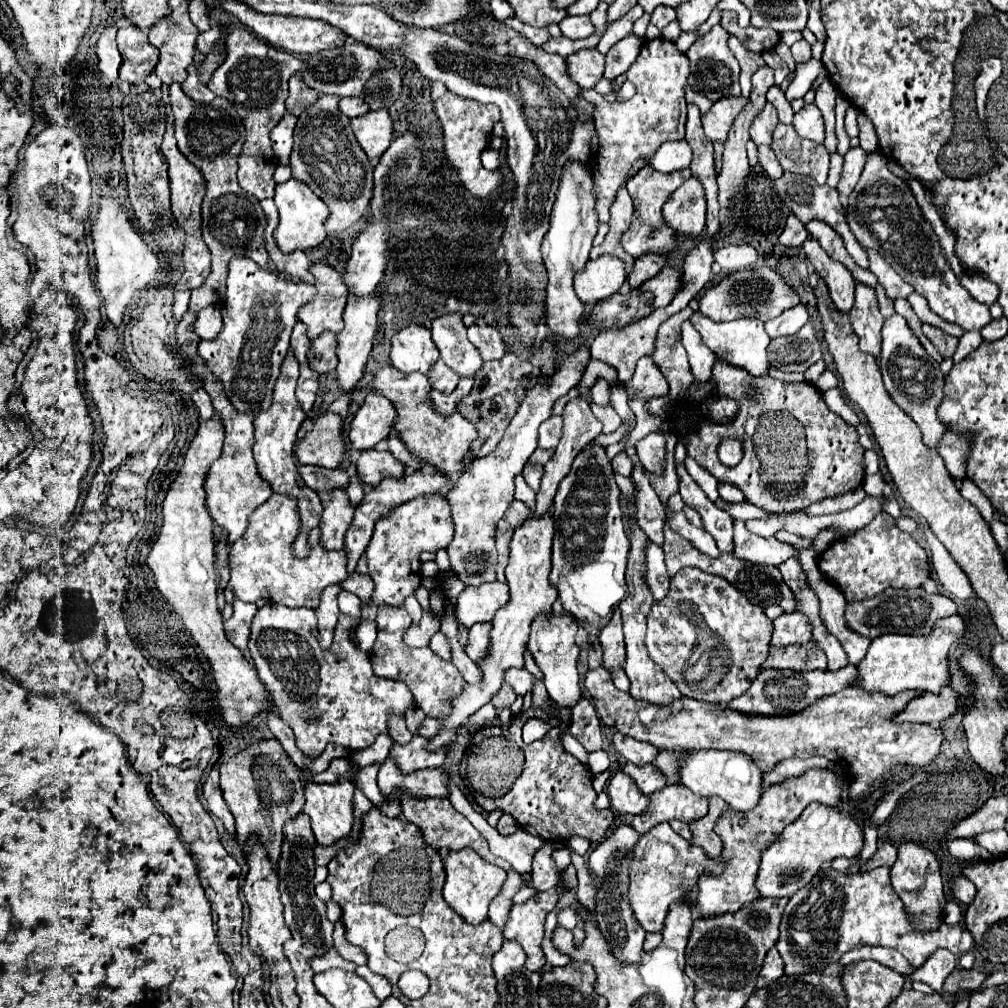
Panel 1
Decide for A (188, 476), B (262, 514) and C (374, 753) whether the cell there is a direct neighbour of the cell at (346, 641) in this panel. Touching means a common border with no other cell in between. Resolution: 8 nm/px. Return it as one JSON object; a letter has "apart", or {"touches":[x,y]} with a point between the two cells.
{"A":{"touches":[264,684]},"B":{"touches":[289,606]},"C":{"touches":[372,744]}}

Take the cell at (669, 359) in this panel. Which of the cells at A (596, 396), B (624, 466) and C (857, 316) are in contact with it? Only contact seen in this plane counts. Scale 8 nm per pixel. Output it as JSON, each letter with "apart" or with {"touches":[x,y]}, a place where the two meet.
{"A":"apart","B":"apart","C":"apart"}

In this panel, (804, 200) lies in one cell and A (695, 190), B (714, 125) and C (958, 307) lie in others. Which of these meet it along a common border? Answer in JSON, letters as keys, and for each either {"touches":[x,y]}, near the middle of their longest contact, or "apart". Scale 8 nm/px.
{"A":"apart","B":"apart","C":{"touches":[852,232]}}

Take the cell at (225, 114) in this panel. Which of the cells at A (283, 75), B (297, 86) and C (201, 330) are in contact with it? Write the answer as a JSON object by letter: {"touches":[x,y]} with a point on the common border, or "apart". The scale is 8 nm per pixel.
{"A":{"touches":[242,146]},"B":"apart","C":{"touches":[208,306]}}

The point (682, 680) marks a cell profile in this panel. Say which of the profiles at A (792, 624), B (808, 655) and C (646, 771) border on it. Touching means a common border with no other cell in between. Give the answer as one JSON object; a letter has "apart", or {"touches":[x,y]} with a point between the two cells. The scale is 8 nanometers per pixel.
{"A":{"touches":[771,633]},"B":{"touches":[765,658]},"C":"apart"}

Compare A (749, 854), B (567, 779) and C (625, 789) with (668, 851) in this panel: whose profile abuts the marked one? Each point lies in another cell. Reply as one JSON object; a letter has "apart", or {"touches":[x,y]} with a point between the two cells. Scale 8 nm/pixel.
{"A":{"touches":[708,875]},"B":"apart","C":"apart"}

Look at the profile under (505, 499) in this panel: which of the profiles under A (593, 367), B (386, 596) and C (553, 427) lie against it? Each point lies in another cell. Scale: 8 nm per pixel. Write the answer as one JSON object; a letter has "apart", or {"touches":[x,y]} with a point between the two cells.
{"A":{"touches":[583,371]},"B":{"touches":[452,519]},"C":{"touches":[537,431]}}

